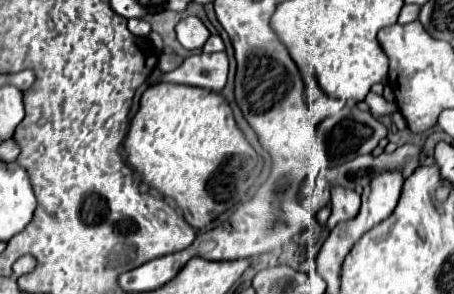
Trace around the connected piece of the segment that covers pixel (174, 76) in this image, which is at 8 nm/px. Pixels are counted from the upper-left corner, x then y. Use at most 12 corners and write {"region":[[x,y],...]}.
{"region":[[194,54],[158,82],[220,92],[228,78],[228,56]]}

